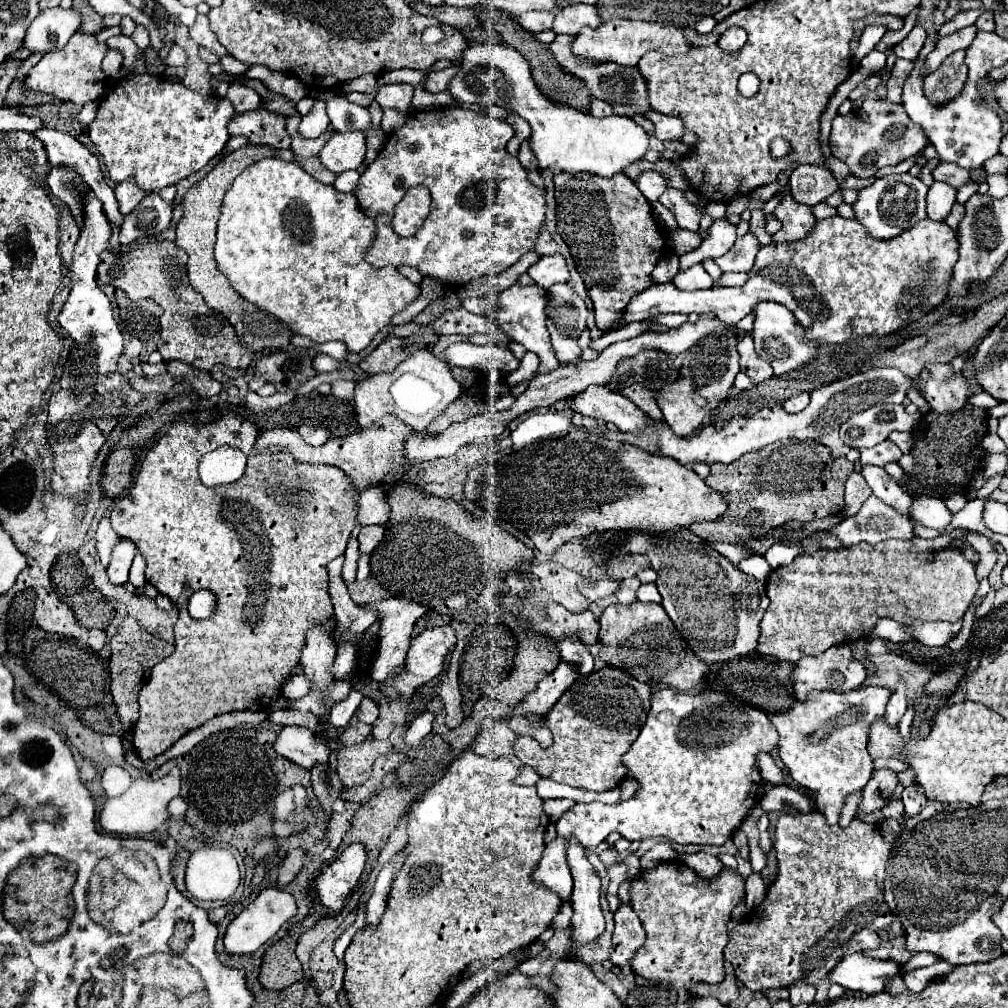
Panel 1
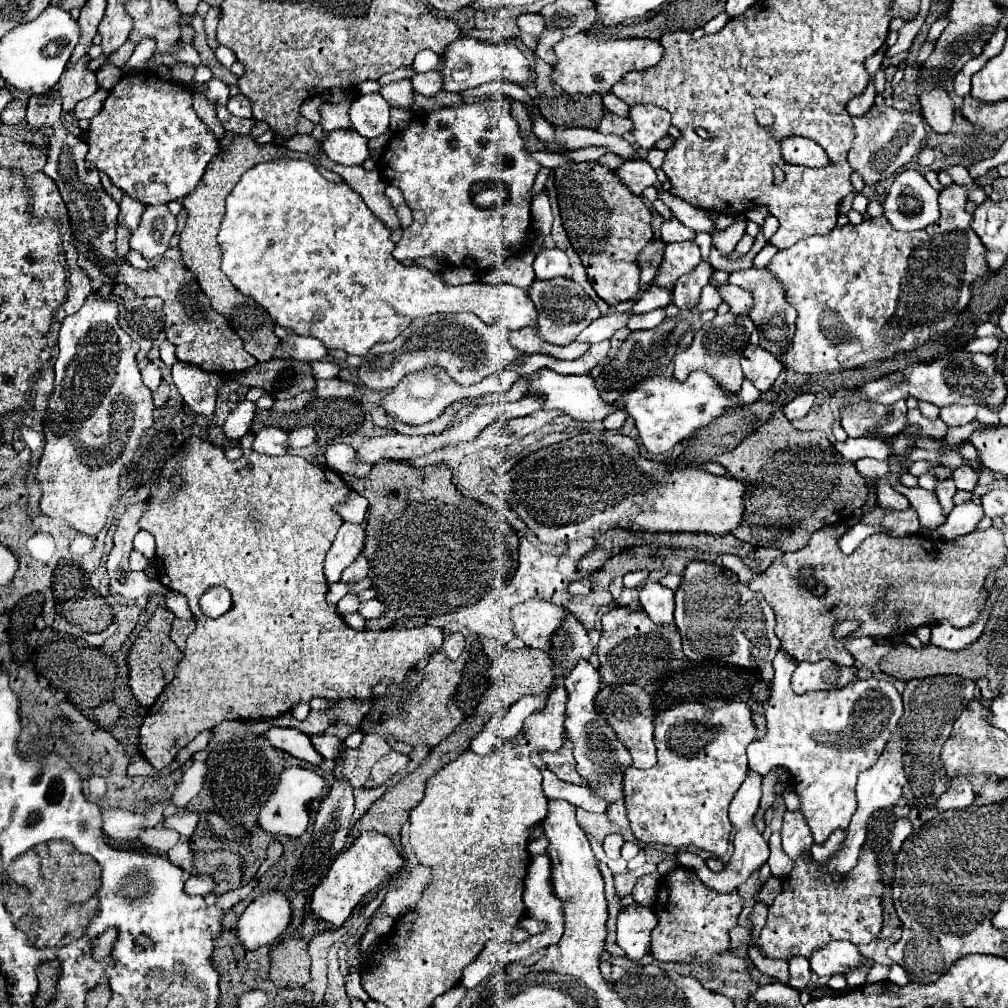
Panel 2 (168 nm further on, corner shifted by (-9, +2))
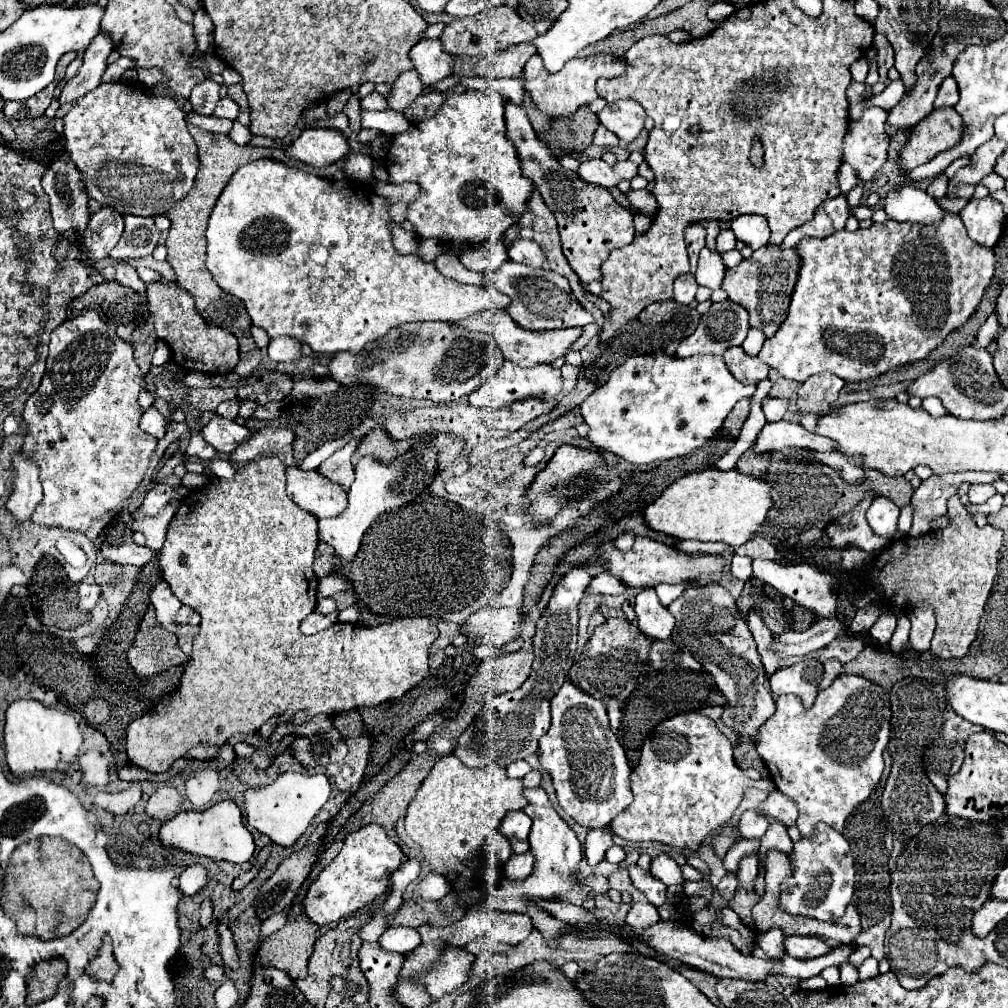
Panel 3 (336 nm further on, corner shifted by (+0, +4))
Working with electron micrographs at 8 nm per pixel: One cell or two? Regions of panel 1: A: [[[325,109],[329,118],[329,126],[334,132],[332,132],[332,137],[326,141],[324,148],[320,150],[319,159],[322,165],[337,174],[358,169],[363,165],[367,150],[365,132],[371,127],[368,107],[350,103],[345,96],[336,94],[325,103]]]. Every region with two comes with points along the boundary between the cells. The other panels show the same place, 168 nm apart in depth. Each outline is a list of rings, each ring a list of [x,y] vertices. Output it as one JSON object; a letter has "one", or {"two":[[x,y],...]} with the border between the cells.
{"A":{"two":[[334,132],[348,130],[362,130],[364,132]]}}

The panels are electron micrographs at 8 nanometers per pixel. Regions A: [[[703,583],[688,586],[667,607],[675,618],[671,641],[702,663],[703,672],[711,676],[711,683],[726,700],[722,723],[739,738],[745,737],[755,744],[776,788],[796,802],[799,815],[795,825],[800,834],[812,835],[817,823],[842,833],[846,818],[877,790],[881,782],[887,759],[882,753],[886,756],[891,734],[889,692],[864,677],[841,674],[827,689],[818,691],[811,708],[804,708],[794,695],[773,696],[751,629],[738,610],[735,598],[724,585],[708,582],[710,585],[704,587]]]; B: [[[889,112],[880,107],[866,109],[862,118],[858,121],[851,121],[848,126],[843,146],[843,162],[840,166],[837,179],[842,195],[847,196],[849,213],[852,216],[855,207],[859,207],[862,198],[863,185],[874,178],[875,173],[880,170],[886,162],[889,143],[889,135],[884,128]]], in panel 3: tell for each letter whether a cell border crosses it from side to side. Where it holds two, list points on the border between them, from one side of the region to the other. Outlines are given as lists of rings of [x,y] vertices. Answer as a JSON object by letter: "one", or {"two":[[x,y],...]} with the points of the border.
{"A":{"two":[[775,696],[775,710],[758,729],[756,744]]},"B":{"two":[[843,162],[847,162],[854,169],[859,179],[858,184],[847,196]]}}

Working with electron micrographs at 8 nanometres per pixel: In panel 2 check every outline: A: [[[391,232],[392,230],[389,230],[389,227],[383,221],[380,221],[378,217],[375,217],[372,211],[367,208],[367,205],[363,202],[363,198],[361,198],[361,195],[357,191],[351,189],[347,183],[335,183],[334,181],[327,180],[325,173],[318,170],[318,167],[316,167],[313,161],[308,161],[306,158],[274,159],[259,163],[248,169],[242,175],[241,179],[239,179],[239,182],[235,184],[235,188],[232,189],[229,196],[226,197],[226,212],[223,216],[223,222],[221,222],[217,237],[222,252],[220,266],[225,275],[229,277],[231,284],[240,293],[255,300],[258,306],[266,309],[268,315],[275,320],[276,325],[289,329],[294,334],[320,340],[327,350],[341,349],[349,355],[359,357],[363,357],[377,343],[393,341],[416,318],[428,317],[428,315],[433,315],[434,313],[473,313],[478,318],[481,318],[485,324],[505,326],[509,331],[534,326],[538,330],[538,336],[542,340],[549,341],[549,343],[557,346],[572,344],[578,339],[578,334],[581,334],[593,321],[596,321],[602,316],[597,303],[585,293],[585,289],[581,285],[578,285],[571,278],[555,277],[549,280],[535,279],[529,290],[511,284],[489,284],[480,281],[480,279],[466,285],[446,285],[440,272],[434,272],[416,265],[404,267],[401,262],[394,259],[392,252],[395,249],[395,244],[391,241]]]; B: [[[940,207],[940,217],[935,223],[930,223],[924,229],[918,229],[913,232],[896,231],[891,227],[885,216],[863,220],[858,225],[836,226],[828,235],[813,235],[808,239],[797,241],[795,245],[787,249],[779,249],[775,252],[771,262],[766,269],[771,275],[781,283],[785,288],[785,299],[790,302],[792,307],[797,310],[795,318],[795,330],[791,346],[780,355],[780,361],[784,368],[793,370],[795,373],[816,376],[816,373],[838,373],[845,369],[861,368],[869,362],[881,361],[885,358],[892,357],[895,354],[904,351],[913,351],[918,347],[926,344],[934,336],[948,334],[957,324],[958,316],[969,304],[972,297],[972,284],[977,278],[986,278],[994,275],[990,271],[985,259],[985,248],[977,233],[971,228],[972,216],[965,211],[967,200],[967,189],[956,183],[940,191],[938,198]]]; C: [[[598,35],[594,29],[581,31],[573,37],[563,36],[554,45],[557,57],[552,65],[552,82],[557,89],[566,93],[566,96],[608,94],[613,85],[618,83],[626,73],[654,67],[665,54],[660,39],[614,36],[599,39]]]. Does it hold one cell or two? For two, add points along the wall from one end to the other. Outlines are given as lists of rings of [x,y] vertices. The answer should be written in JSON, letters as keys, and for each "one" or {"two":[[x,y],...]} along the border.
{"A":{"two":[[528,290],[528,294],[537,312],[535,327]]},"B":"one","C":"one"}

